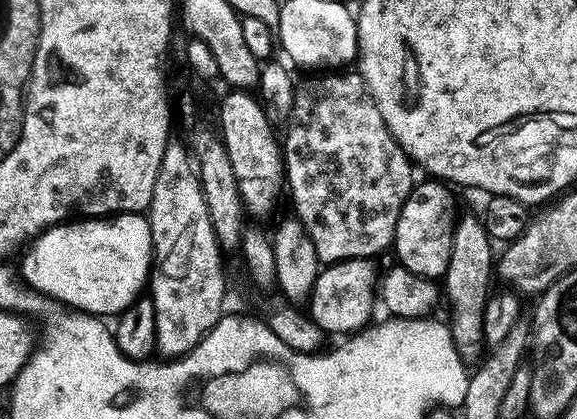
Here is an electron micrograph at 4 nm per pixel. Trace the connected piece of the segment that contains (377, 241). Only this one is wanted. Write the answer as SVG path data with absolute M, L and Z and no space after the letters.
M328 72L325 78L308 78L296 87L292 116L286 123L288 136L282 140L286 188L292 192L295 217L305 226L321 263L355 258L375 259L396 241L398 212L406 204L414 185L413 163L394 140L378 104L372 99L364 77L358 72Z

